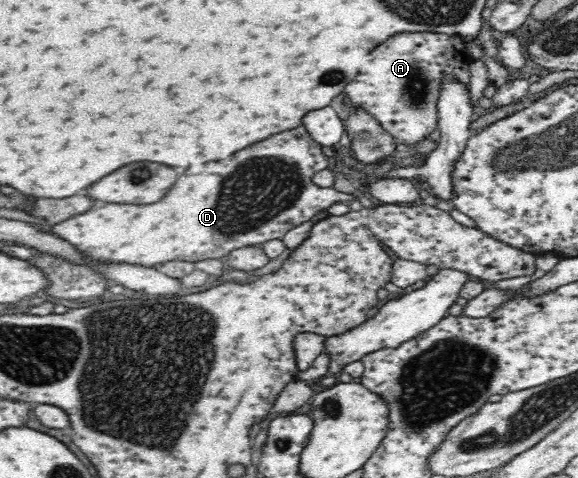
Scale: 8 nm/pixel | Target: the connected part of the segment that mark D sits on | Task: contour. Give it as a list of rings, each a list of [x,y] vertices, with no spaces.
[[[303,125],[295,130],[269,136],[267,140],[229,156],[227,160],[205,164],[201,168],[189,168],[185,174],[179,176],[175,188],[159,200],[159,204],[143,204],[143,206],[125,206],[125,204],[105,204],[99,210],[87,211],[63,222],[54,224],[51,235],[57,235],[63,242],[75,251],[76,259],[58,256],[58,253],[33,250],[28,259],[31,266],[47,276],[43,292],[53,298],[95,298],[101,296],[107,288],[101,288],[101,272],[93,272],[91,268],[83,266],[87,262],[105,262],[105,264],[141,264],[141,266],[155,266],[155,264],[170,263],[171,261],[199,262],[207,259],[220,259],[229,252],[245,246],[266,243],[268,240],[282,239],[291,228],[307,222],[321,210],[326,210],[337,202],[349,204],[358,200],[355,194],[341,193],[332,186],[321,189],[312,179],[316,172],[327,169],[328,157],[322,151],[322,146],[316,143]]]

